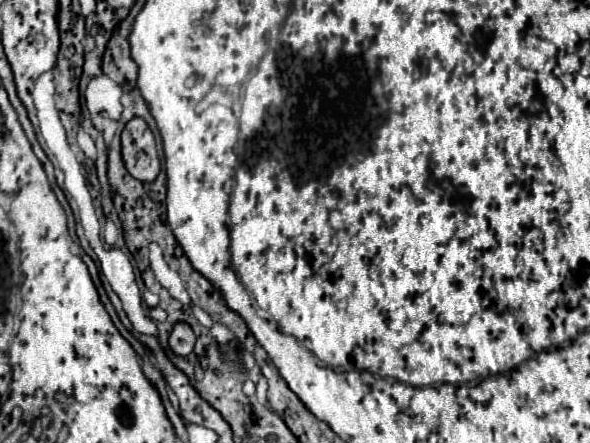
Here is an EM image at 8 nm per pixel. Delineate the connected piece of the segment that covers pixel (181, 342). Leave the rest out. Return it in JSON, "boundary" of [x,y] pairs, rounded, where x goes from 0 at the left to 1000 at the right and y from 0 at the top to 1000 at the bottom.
{"boundary":[[[305,727],[295,736],[288,754],[288,786],[298,804],[319,804],[329,790],[329,772],[332,772],[332,758],[319,731]]]}

